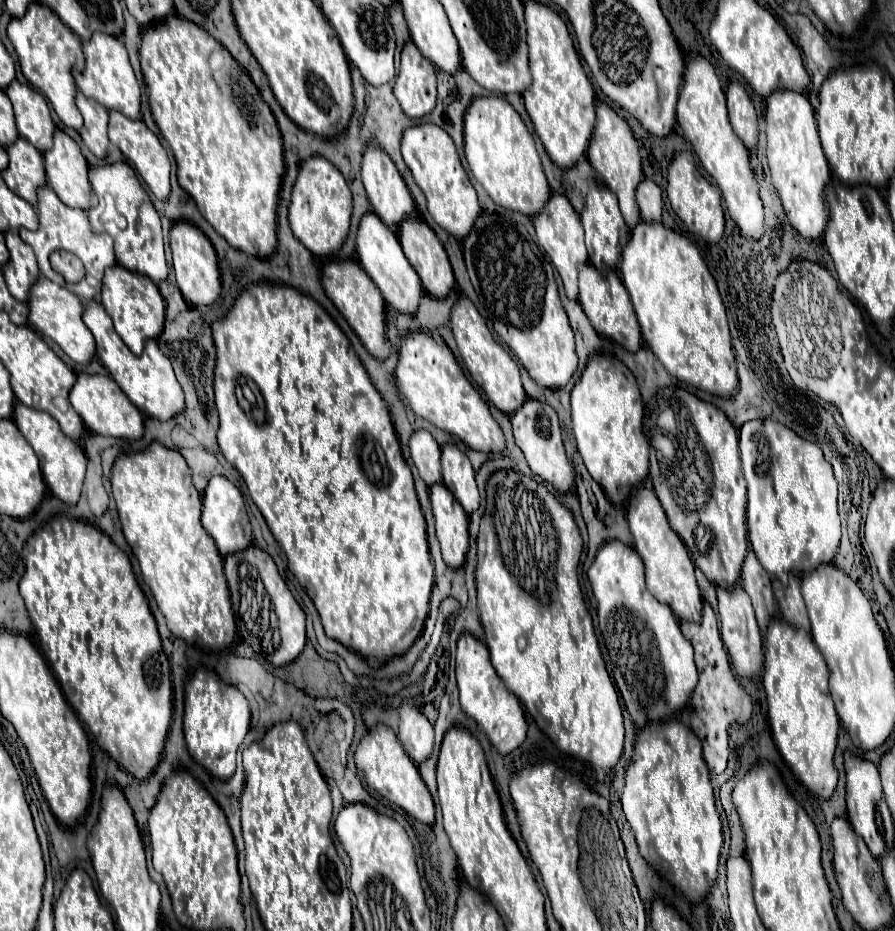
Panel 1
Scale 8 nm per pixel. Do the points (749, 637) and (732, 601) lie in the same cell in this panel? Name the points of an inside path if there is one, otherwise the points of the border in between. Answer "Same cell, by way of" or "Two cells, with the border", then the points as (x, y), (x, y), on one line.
Same cell, by way of (751, 636), (748, 610)

